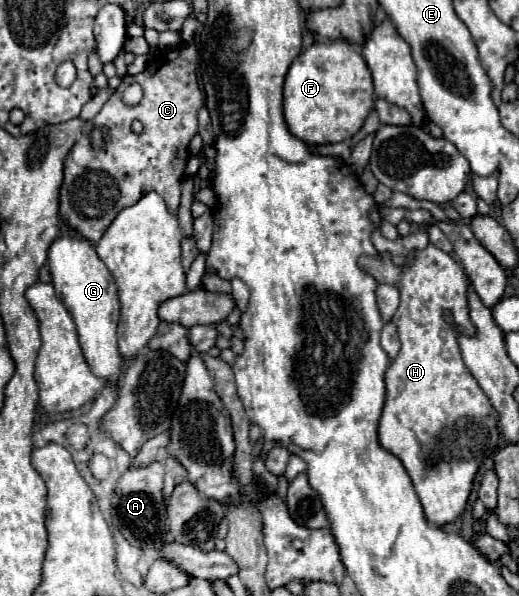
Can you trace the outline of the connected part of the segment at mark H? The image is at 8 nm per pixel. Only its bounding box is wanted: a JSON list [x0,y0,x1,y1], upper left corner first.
[358,244,498,526]

